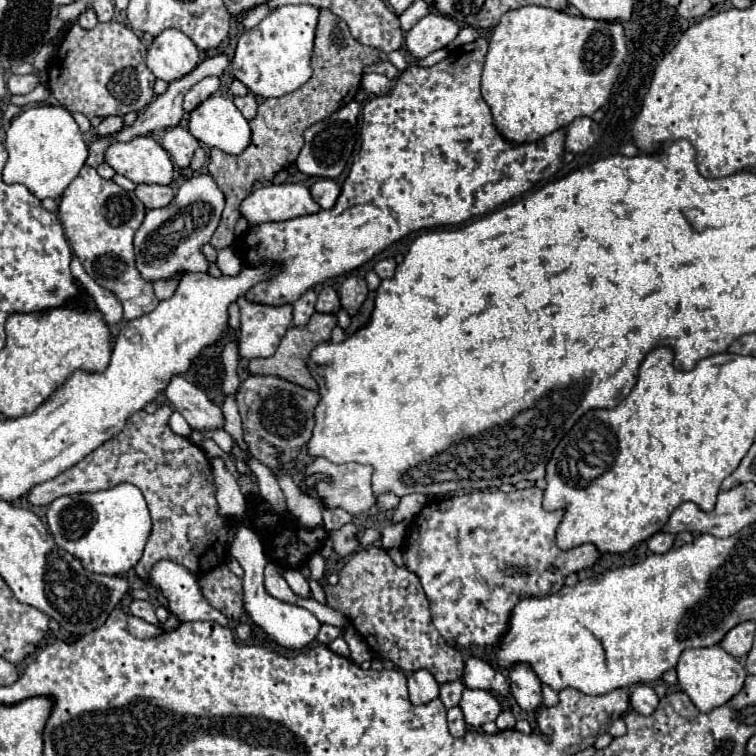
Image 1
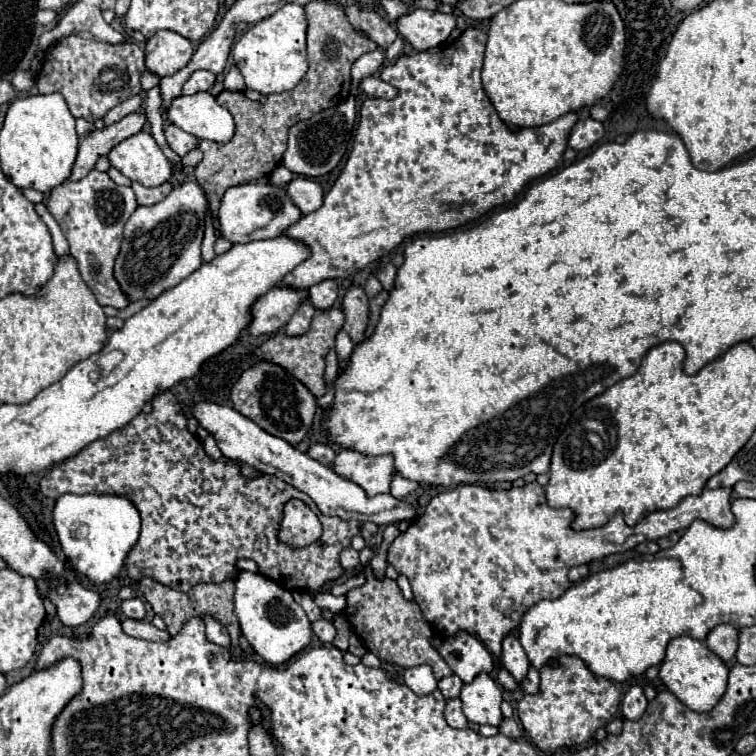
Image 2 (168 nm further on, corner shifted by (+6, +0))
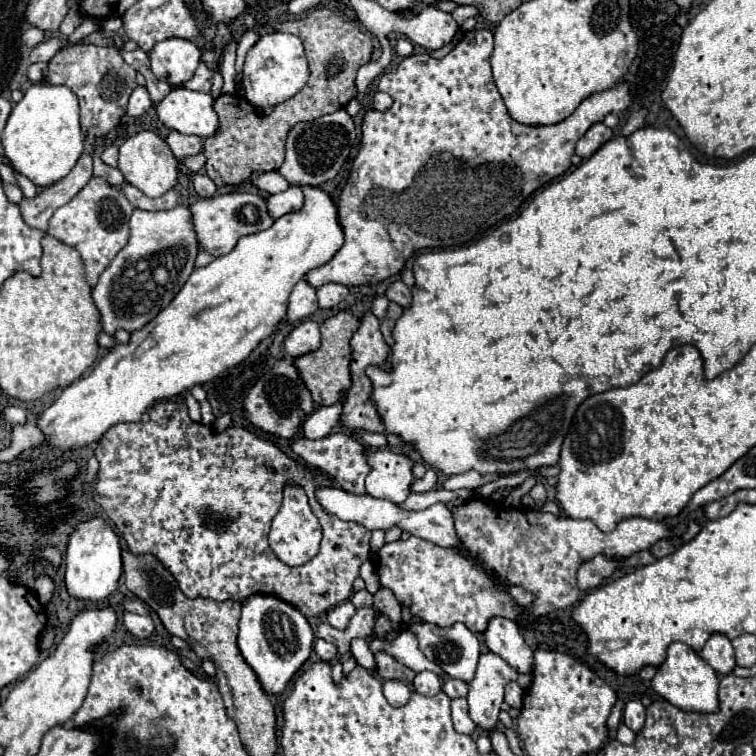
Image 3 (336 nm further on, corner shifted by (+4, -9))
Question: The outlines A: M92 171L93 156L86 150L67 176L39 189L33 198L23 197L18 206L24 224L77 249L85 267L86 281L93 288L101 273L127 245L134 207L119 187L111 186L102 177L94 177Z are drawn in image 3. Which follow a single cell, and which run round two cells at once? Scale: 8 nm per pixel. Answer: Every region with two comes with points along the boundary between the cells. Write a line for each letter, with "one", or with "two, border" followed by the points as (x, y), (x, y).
A: two, border (92, 175), (65, 204), (59, 206), (52, 213), (47, 221), (46, 231)

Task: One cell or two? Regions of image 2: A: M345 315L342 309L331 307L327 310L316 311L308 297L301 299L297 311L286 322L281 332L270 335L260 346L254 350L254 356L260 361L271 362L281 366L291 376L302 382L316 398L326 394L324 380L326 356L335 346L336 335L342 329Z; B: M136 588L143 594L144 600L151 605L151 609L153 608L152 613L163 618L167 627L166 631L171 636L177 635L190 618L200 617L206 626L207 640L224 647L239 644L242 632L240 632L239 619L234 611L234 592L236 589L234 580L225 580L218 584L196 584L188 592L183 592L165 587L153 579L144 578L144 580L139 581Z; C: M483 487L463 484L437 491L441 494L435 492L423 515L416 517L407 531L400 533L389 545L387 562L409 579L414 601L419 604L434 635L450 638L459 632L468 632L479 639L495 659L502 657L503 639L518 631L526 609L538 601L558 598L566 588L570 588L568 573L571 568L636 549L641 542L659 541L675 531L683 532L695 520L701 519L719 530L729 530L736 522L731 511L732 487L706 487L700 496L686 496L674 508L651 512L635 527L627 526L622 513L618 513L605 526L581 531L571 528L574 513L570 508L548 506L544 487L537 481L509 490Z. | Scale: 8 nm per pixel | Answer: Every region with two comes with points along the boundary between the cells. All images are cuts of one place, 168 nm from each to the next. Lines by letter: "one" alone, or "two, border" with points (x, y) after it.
A: two, border (316, 311), (312, 315), (308, 330), (304, 333), (289, 335), (282, 331)
B: two, border (199, 616), (205, 613), (212, 615), (228, 631), (232, 644)
C: one

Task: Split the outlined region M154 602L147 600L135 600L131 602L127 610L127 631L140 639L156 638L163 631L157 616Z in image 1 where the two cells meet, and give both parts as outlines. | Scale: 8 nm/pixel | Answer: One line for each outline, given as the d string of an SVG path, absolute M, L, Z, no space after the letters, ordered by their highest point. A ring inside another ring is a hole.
M135 600L131 602L127 610L127 615L135 616L136 618L142 618L150 624L160 625L155 616L156 606L154 602L147 600Z
M127 615L126 623L128 623L127 631L140 639L156 638L164 632L161 625L150 624L146 620L132 615Z

